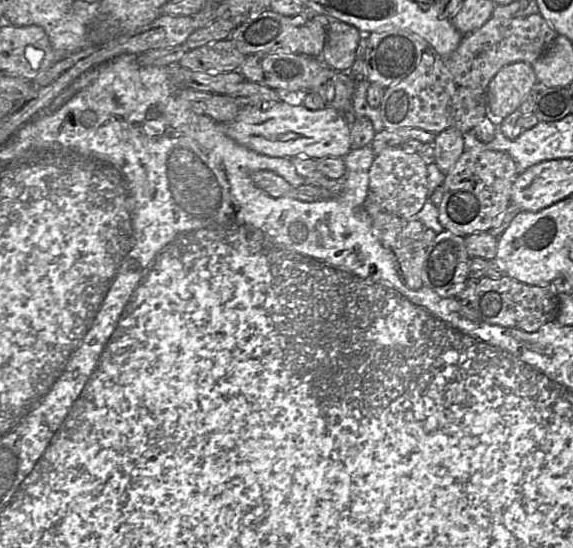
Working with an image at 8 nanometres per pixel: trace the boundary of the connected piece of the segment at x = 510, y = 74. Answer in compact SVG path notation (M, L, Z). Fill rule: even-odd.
M519 61L502 67L486 88L489 113L507 117L519 109L537 82L532 64Z

